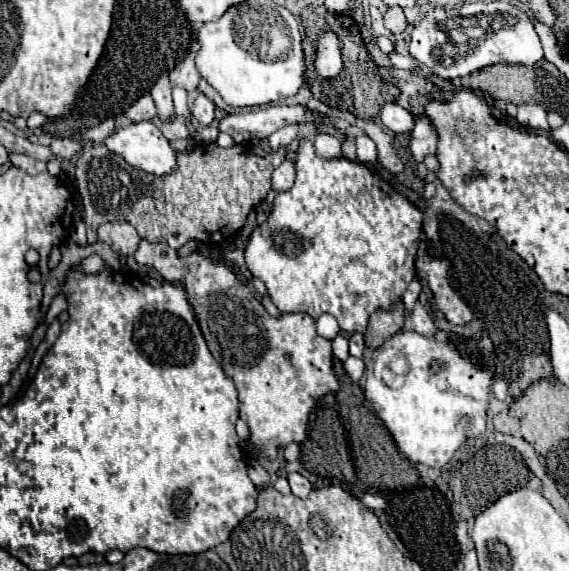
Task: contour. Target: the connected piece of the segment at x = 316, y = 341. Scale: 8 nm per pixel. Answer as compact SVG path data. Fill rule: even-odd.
M140 241L136 251L138 265L146 265L156 269L164 281L182 285L190 305L196 311L198 325L204 333L204 339L210 347L210 353L220 361L224 373L234 381L240 399L240 417L248 423L250 441L256 449L262 451L264 457L274 459L280 447L288 443L300 443L306 439L306 425L314 405L328 393L338 391L338 379L332 371L332 341L324 339L316 333L316 321L306 313L282 313L280 317L272 317L264 305L254 297L254 293L236 279L226 263L216 263L212 259L200 257L192 253L188 257L178 257L174 249L166 243L148 243Z

